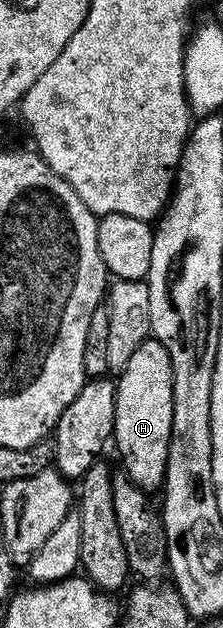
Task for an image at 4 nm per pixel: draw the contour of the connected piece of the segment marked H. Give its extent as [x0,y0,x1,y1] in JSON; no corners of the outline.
[113,337,173,493]

